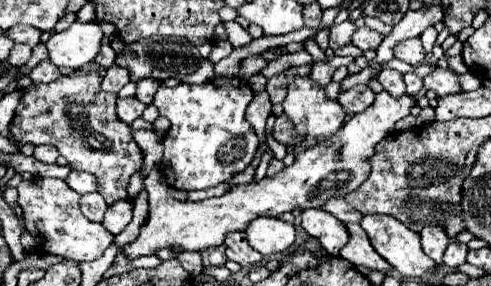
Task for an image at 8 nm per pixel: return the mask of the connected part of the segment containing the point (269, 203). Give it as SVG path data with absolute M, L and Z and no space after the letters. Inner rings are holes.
M381 91L373 105L363 113L353 115L339 133L331 135L327 141L317 143L315 147L301 151L293 165L285 167L273 177L263 177L255 183L235 185L225 195L217 199L205 199L197 203L177 201L167 193L167 183L159 167L155 167L147 179L145 189L149 193L149 215L145 225L141 225L139 237L123 247L123 253L129 259L137 259L141 255L153 255L161 247L179 247L181 251L203 251L209 247L217 247L225 241L227 233L245 231L251 219L257 217L279 217L285 211L295 209L311 209L321 207L331 197L345 197L347 193L355 191L371 171L369 157L373 157L375 145L383 141L393 129L395 123L409 115L409 109L415 105L415 99L405 95L401 99L391 97L387 91ZM333 173L347 173L345 183L325 183L325 177Z

